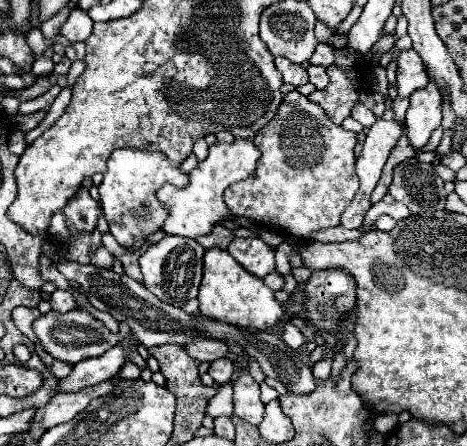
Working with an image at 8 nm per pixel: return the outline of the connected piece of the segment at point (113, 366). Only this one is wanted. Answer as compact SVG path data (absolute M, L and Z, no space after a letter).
M117 344L115 348L107 350L103 356L89 358L89 360L75 364L71 374L67 378L59 380L57 392L77 392L85 386L99 384L103 380L115 378L127 362L131 362L127 348L123 344Z

